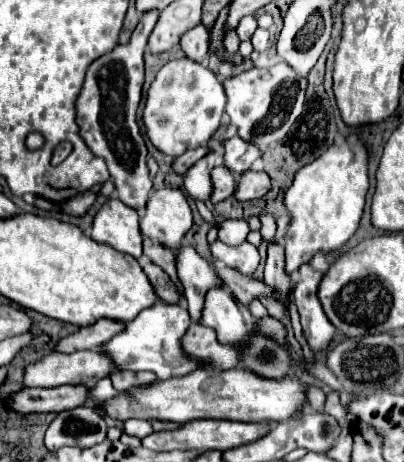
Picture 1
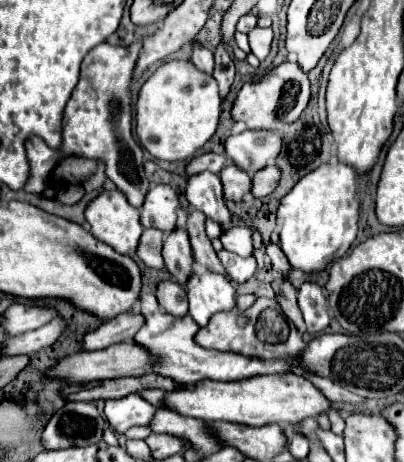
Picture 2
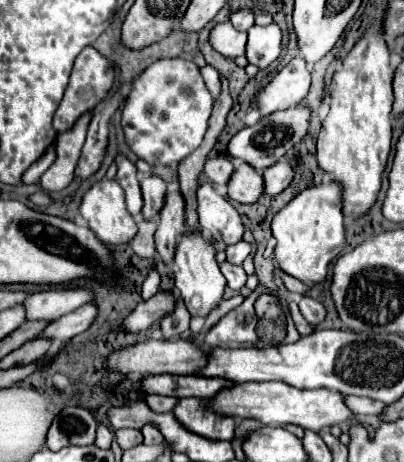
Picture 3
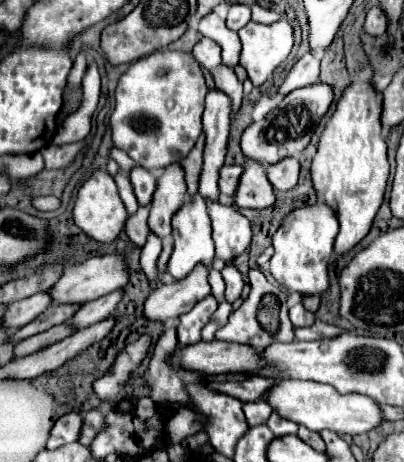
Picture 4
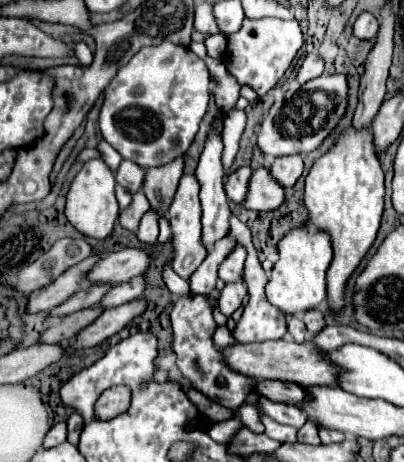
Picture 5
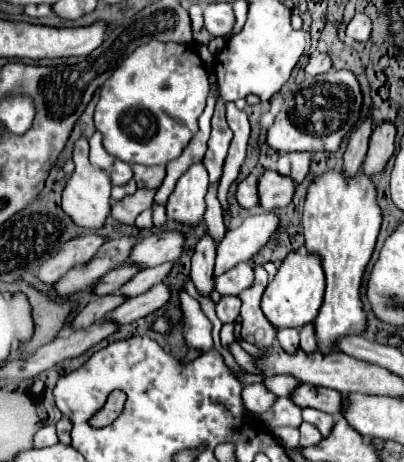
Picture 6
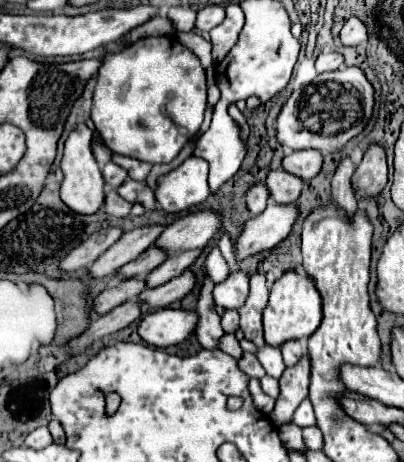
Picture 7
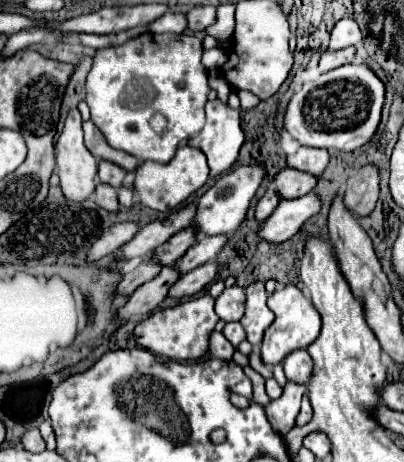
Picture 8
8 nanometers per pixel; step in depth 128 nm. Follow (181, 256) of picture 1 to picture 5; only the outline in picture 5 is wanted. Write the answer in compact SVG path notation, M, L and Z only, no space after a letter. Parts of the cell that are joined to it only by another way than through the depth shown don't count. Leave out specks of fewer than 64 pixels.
M176 158L164 166L148 168L144 174L144 194L150 200L152 208L160 210L160 214L166 214L166 208L172 202L172 196L178 188L178 180L182 176L184 160Z

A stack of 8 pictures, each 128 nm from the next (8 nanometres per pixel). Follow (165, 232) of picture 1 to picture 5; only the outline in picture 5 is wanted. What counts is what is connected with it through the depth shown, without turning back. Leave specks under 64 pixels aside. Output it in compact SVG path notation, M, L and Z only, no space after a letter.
M122 160L120 168L116 170L116 182L122 184L124 188L128 188L130 192L138 192L138 190L142 190L140 188L142 180L144 180L144 170L138 164L134 164L132 160Z

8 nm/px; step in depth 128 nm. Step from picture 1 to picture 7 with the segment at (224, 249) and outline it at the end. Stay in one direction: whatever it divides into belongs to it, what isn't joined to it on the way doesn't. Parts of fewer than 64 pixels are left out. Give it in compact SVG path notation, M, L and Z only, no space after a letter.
M236 310L224 312L224 316L222 316L222 328L224 328L226 334L236 334L236 330L240 328L238 326L238 312Z

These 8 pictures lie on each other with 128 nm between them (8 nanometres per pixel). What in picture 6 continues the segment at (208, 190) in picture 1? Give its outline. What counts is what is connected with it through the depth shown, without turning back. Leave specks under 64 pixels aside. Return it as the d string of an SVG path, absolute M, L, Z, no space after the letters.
M248 262L234 266L232 270L220 274L216 278L216 292L220 296L240 296L254 284L254 272Z

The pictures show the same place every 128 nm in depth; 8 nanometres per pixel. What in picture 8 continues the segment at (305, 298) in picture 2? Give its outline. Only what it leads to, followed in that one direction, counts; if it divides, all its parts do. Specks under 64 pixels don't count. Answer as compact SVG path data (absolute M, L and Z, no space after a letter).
M306 350L292 352L292 356L288 356L288 360L284 360L282 366L284 366L284 374L286 374L288 382L302 384L302 386L310 384L314 362Z

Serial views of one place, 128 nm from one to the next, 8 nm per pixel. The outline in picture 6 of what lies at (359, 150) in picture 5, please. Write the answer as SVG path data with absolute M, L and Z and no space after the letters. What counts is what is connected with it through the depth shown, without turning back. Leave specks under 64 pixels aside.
M338 168L316 178L304 202L302 226L306 238L306 252L316 254L322 262L326 276L326 294L318 318L314 320L314 332L318 340L318 352L340 352L338 340L344 336L360 336L366 332L368 320L360 298L362 278L366 264L374 252L374 244L380 230L380 208L376 204L376 188L364 174L344 178Z

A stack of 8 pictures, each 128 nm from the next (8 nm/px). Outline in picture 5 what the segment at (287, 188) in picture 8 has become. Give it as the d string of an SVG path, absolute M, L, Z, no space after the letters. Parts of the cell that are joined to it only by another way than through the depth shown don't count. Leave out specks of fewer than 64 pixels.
M258 168L252 174L248 200L244 202L244 206L248 210L266 212L266 210L276 210L284 202L284 198L286 198L286 190L280 188L274 176L266 168Z

